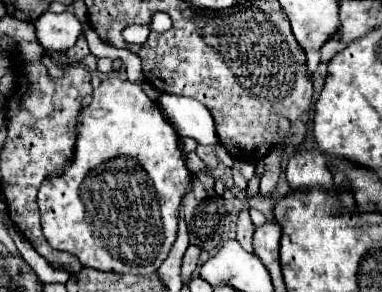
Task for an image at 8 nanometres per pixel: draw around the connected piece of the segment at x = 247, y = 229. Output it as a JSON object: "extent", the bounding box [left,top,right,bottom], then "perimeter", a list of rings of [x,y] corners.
{"extent":[237,205,255,251],"perimeter":[[[245,205],[243,211],[239,213],[239,219],[237,219],[237,241],[239,241],[247,251],[253,249],[253,247],[251,247],[253,231],[255,231],[255,227],[253,227],[253,221],[251,221],[249,211],[247,211],[247,205]]]}

